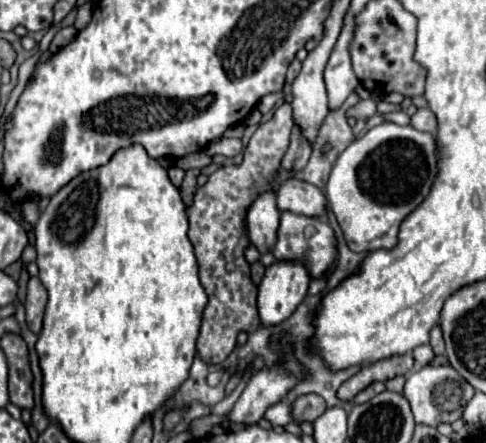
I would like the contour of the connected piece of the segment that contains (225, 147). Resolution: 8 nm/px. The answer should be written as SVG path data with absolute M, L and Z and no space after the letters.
M222 139L216 143L210 143L206 147L208 155L226 155L226 157L234 157L242 151L242 141L240 139Z

